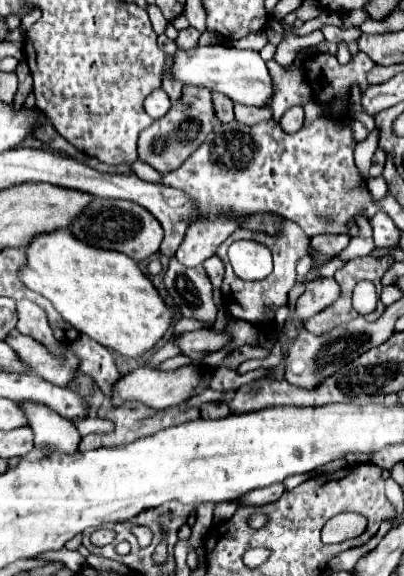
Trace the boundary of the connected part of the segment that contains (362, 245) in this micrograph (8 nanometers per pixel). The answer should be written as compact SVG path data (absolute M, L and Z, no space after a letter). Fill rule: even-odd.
M361 225L361 233L351 239L348 244L339 255L337 259L341 261L351 261L355 257L361 257L361 255L369 255L373 251L373 239L371 239L371 231L367 225Z

